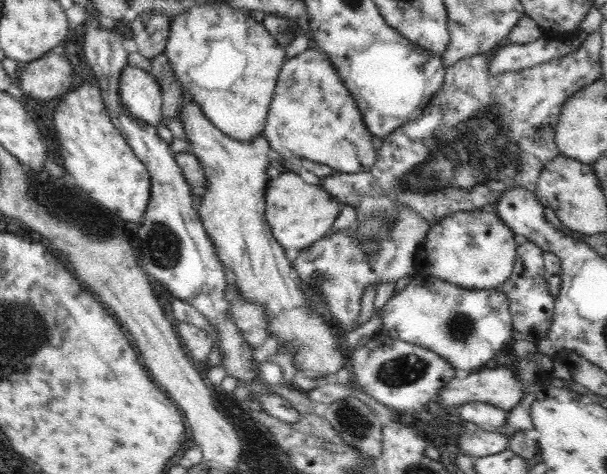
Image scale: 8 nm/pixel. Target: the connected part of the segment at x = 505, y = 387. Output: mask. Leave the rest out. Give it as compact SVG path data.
M496 367L494 369L486 369L486 371L476 371L476 373L458 374L446 383L446 385L438 391L436 397L442 405L448 407L458 407L463 403L482 402L492 404L498 409L503 409L505 412L511 410L515 405L523 399L523 383L517 377L514 371L505 367Z

